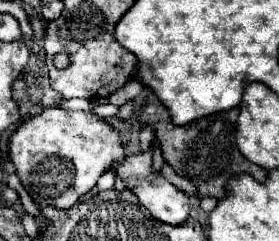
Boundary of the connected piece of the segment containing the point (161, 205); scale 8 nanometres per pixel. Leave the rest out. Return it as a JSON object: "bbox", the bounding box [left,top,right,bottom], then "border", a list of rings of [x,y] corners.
{"bbox":[116,142,190,224],"border":[[[156,142],[146,152],[140,152],[136,156],[126,156],[116,166],[116,172],[124,180],[124,184],[138,194],[140,202],[150,210],[150,214],[154,218],[158,218],[160,222],[166,222],[166,224],[182,224],[188,218],[188,212],[190,212],[190,198],[182,190],[172,186],[168,180],[164,180],[158,172],[152,172],[154,146],[156,146]]]}

